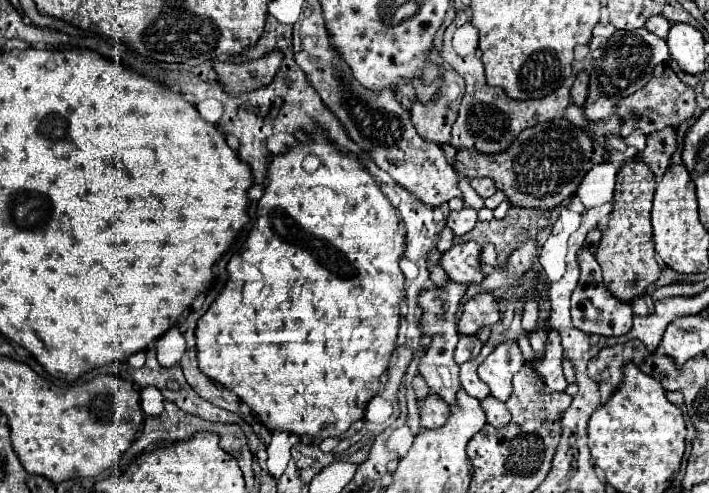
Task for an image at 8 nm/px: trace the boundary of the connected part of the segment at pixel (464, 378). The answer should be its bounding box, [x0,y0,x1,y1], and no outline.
[461,343,496,400]

